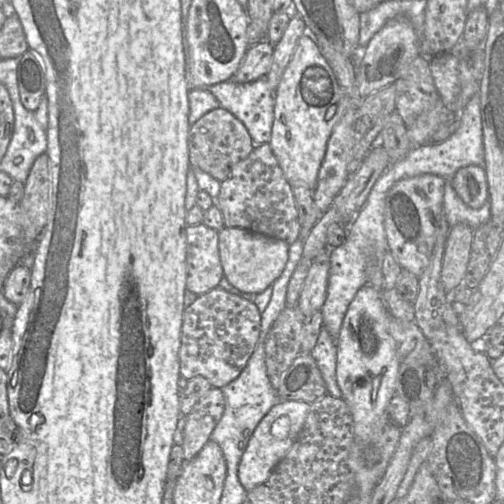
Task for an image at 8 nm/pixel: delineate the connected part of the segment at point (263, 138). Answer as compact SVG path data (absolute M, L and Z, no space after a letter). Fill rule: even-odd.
M262 77L256 81L248 82L248 83L236 83L233 81L225 81L225 82L220 82L218 84L211 85L210 87L200 87L200 88L207 88L219 101L220 107L222 107L222 108L226 109L227 111L229 111L230 113L232 113L238 120L240 120L244 124L252 141L254 142L254 146L261 145L264 143L269 143L269 141L271 139L272 124L273 124L273 120L274 120L275 92L270 88L265 77Z

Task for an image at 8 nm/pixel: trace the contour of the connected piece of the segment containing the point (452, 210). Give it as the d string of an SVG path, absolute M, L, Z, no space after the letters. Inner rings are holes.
M444 194L444 215L449 227L465 223L473 229L491 219L491 208L473 209L467 206L458 194Z

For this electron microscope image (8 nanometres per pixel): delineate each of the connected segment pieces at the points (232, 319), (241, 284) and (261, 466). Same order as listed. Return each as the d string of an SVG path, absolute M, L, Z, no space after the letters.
M217 287L202 295L184 309L179 349L180 376L187 380L195 376L205 377L214 388L221 388L245 368L258 342L261 330L261 313L255 303Z
M223 227L219 231L218 244L224 277L245 293L265 291L281 276L289 258L289 245L286 242L239 227Z
M280 400L261 419L250 437L238 466L238 479L248 492L265 482L299 437L311 404L304 401Z

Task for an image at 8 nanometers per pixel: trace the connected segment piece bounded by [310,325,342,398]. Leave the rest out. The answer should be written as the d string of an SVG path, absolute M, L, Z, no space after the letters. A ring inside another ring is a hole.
M323 325L316 346L310 353L315 359L326 383L328 394L335 398L342 398L342 391L337 384L336 374L337 343L329 332L323 328Z

